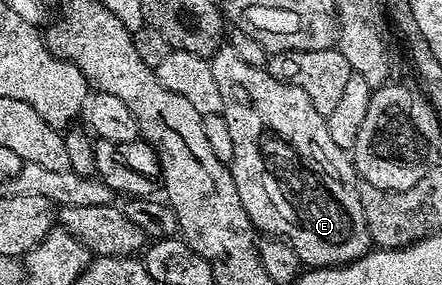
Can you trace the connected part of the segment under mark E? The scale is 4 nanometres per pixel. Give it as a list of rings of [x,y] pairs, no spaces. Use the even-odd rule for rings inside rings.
[[[224,45],[210,59],[210,68],[212,77],[216,77],[216,85],[220,88],[220,97],[222,98],[222,115],[228,121],[228,129],[232,136],[232,161],[229,163],[229,169],[232,177],[236,181],[236,193],[240,193],[240,205],[248,213],[248,217],[254,223],[255,230],[268,237],[277,237],[286,240],[294,249],[296,249],[299,262],[307,268],[315,267],[337,267],[346,263],[353,263],[362,258],[371,248],[370,234],[368,233],[367,222],[364,221],[364,205],[362,204],[362,187],[358,178],[358,171],[354,167],[353,158],[328,133],[326,116],[316,113],[312,101],[308,101],[308,93],[304,89],[296,89],[296,85],[288,85],[284,81],[276,81],[261,67],[253,67],[240,59],[236,49],[232,46]]]

